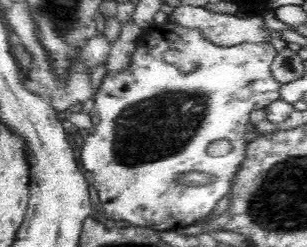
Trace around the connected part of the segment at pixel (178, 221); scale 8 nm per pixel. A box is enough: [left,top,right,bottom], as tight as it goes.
[81,19,282,231]

